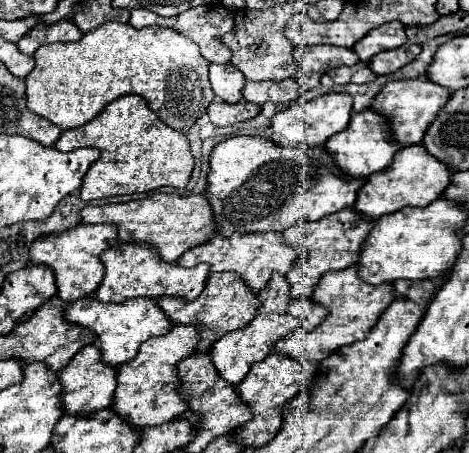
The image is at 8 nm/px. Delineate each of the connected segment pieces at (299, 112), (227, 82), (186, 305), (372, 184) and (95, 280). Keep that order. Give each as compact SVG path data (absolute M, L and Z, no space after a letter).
M325 94L305 104L292 103L287 110L277 112L271 118L271 142L287 148L303 148L303 146L321 146L329 136L347 128L351 120L353 98L349 94Z
M209 64L209 80L211 80L211 88L213 88L215 96L219 96L221 100L225 100L229 104L237 104L243 98L241 90L243 90L245 78L235 66Z
M213 274L207 280L207 286L199 294L199 298L191 302L183 302L181 298L159 298L157 302L159 302L159 308L165 312L165 316L173 324L191 324L199 330L199 344L195 352L207 352L211 344L217 342L217 338L247 326L255 318L259 308L257 296L247 294L247 290L243 290L243 286L239 286L239 282L231 278L231 274Z
M419 144L409 146L403 150L397 150L393 164L387 166L387 170L373 174L365 182L365 186L361 186L353 208L365 218L373 218L373 220L393 214L405 206L423 208L423 206L429 206L433 200L437 200L443 194L443 190L449 186L449 182L451 182L451 174L447 174L447 170L443 170L443 166L435 162L435 158L427 158L427 154L423 154L423 146Z
M79 224L63 234L51 234L35 240L29 248L33 264L45 264L53 268L57 282L57 296L65 302L73 302L93 294L105 274L99 254L117 242L117 226L113 224Z

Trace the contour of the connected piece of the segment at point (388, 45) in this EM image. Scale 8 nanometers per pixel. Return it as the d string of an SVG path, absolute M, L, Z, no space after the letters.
M387 22L379 28L371 30L371 34L367 34L365 38L361 38L353 46L353 52L359 56L361 62L369 62L371 56L375 56L383 50L399 48L403 42L407 42L405 26L401 22Z

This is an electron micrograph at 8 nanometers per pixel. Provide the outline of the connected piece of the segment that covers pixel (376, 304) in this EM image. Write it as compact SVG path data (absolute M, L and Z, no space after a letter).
M351 266L349 270L327 272L313 288L311 300L327 310L327 318L311 332L295 330L293 334L281 338L279 342L275 342L273 352L295 358L297 362L303 360L321 362L327 356L331 356L335 350L339 350L343 344L363 340L369 334L369 330L377 324L383 310L393 302L393 286L391 284L369 286L357 276L357 266Z

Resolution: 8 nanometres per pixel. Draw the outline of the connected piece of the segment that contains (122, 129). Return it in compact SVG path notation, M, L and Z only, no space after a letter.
M121 96L113 100L97 118L79 128L65 130L55 142L59 152L69 152L77 146L93 146L101 152L83 180L79 194L83 202L119 194L151 192L161 186L185 188L193 172L193 154L187 136L165 126L139 96Z

